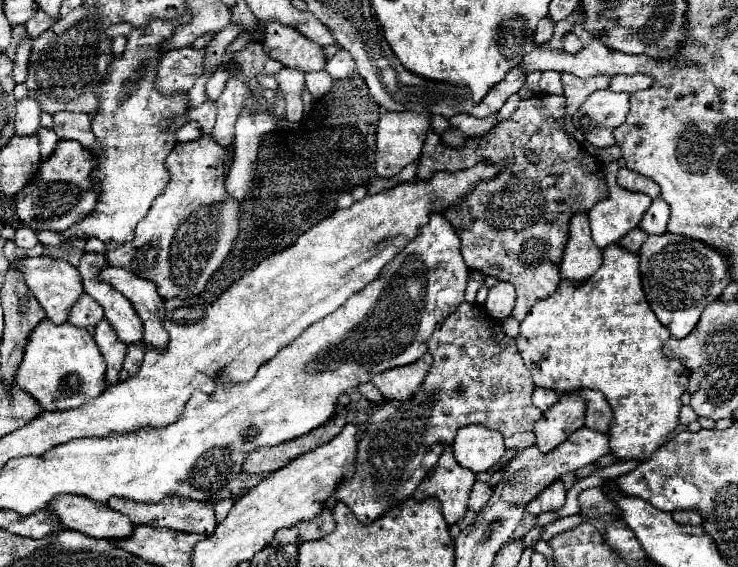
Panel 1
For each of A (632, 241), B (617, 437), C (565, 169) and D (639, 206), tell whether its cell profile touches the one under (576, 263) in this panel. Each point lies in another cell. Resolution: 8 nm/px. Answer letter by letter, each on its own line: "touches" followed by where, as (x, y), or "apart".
A: apart
B: touches (590, 275)
C: touches (567, 240)
D: touches (591, 234)

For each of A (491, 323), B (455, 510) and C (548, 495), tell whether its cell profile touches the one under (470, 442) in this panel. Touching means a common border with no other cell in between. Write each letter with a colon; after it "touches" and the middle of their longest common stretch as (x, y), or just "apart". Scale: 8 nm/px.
A: touches (485, 427)
B: touches (459, 463)
C: apart

